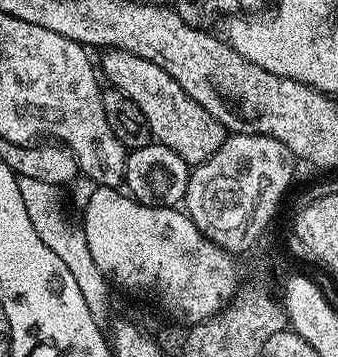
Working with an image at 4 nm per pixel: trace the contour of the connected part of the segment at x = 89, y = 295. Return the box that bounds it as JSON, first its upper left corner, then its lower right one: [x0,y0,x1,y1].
[18,177,111,328]

